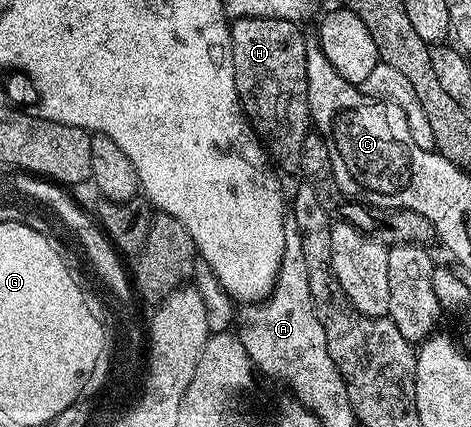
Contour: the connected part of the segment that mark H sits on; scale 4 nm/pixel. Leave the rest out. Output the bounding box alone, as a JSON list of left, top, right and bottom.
[229,17,311,172]

